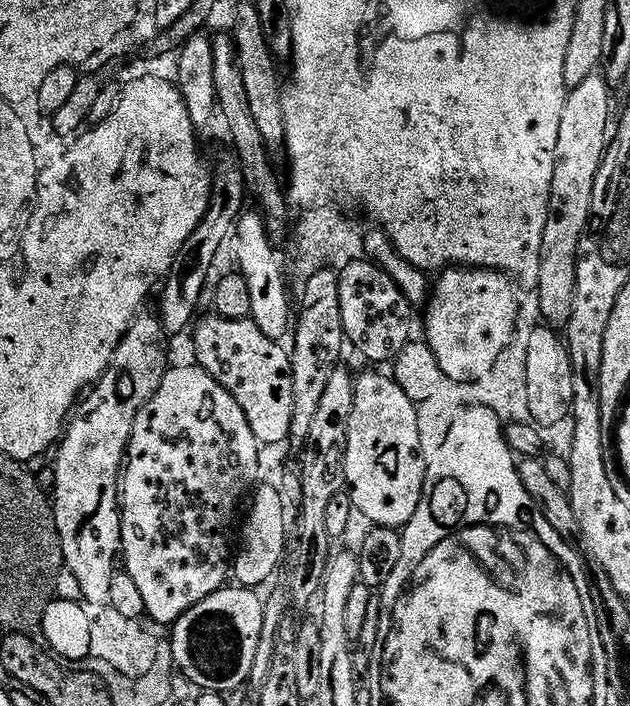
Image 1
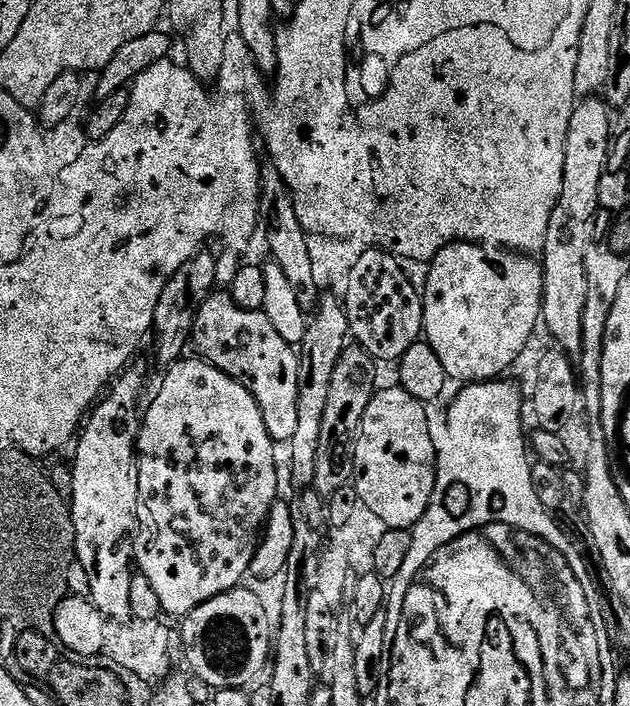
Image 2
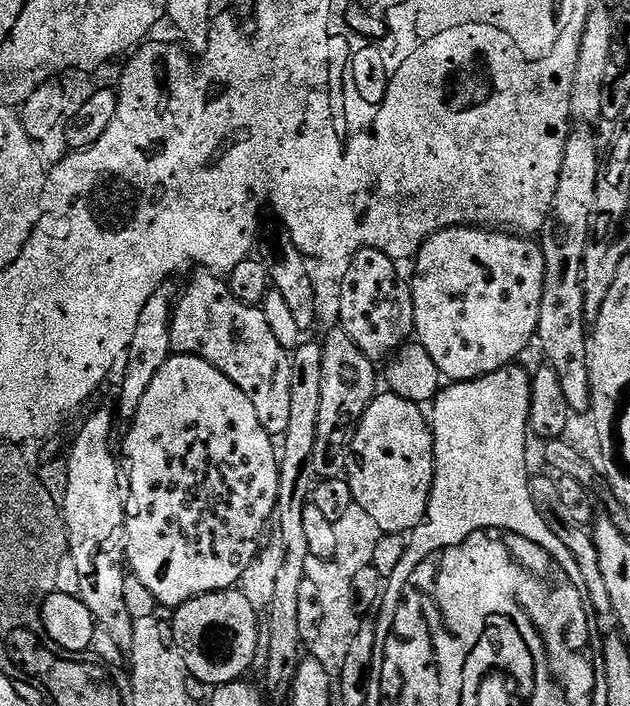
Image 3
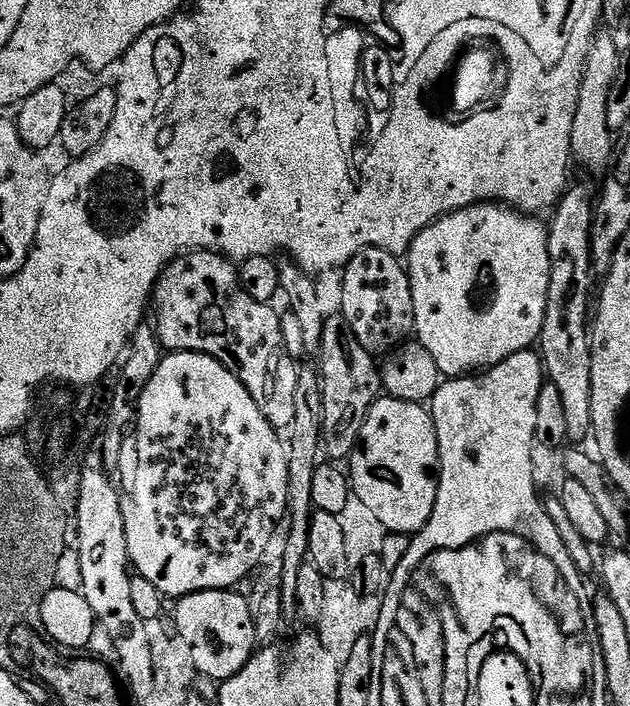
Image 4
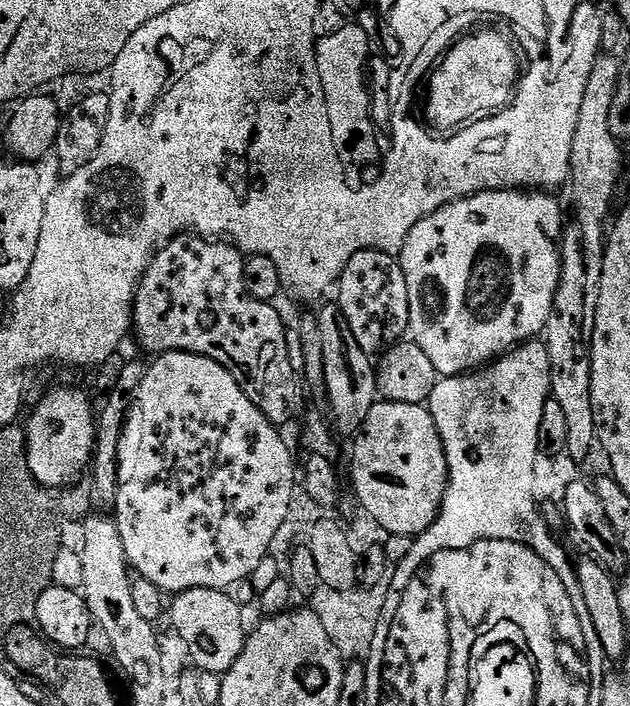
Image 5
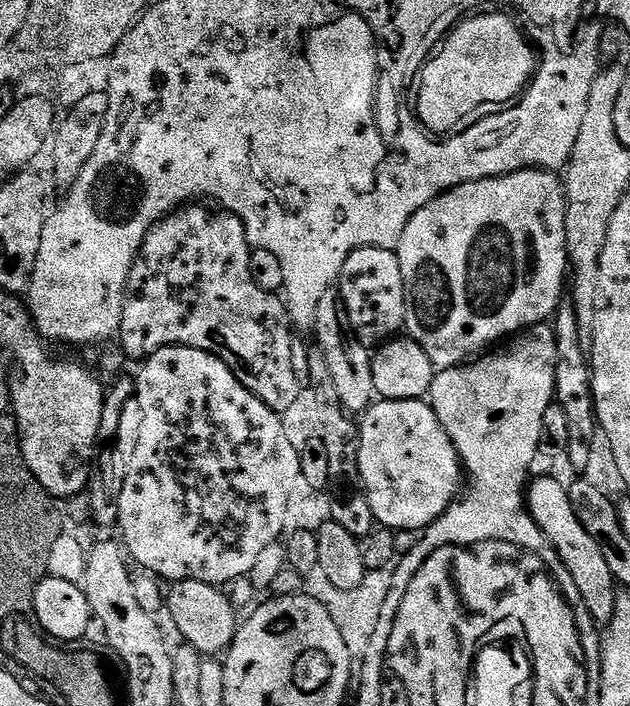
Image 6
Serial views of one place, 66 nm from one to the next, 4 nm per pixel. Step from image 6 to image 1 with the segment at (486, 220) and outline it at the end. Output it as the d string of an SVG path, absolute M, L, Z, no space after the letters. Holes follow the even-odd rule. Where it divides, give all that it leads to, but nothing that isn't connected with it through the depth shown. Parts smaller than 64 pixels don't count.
M452 266L447 270L439 273L438 279L434 284L434 295L429 299L426 305L426 313L428 312L428 336L426 343L430 346L430 350L434 350L434 358L438 358L438 366L442 370L445 381L460 384L459 386L467 386L477 383L479 379L485 377L494 367L494 362L498 360L498 356L511 344L511 340L515 337L516 326L520 321L522 309L520 309L520 296L516 293L517 285L505 273L487 268L470 268L467 266Z

